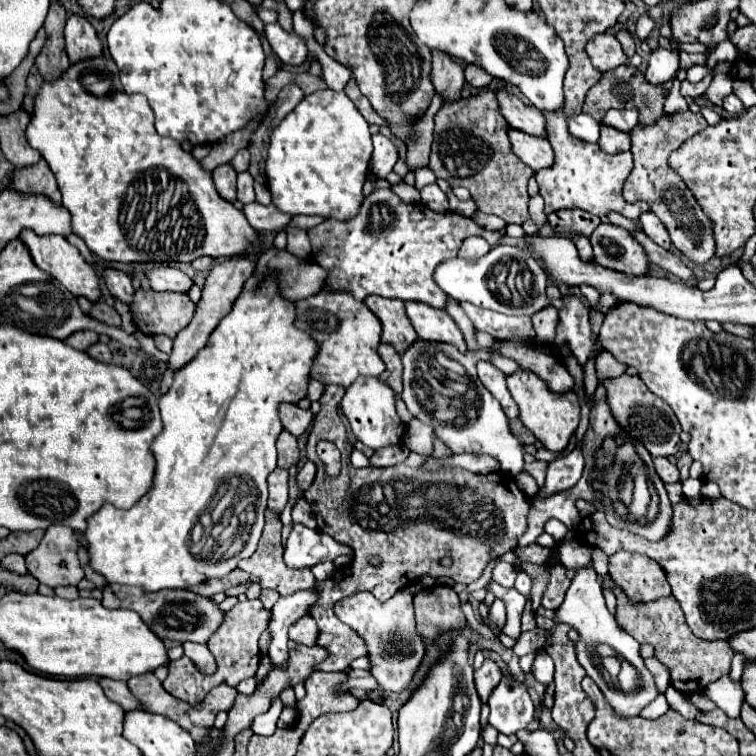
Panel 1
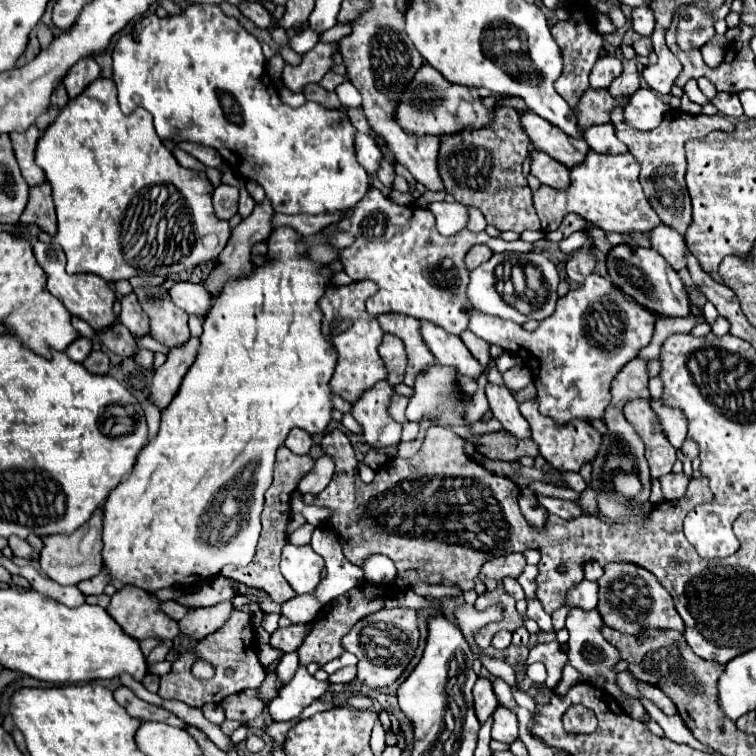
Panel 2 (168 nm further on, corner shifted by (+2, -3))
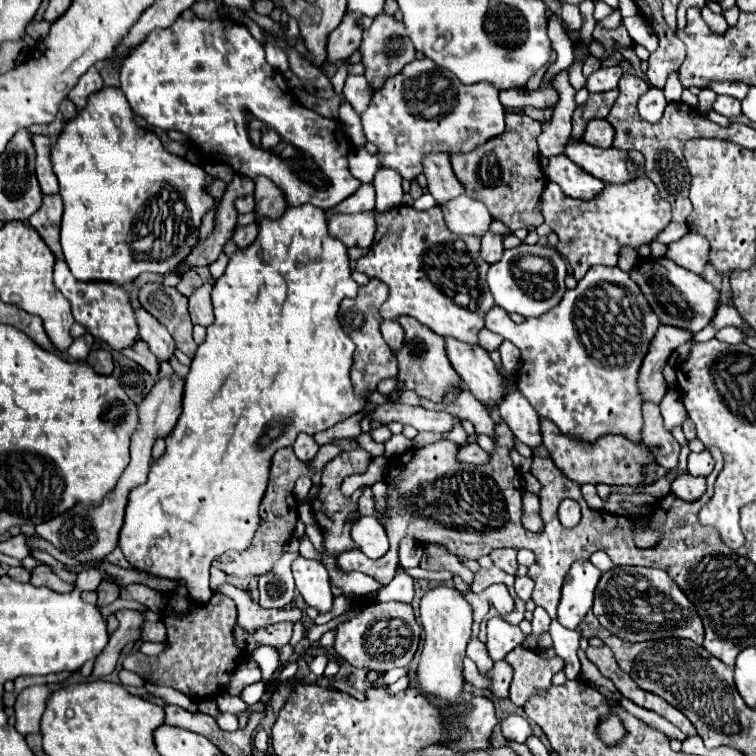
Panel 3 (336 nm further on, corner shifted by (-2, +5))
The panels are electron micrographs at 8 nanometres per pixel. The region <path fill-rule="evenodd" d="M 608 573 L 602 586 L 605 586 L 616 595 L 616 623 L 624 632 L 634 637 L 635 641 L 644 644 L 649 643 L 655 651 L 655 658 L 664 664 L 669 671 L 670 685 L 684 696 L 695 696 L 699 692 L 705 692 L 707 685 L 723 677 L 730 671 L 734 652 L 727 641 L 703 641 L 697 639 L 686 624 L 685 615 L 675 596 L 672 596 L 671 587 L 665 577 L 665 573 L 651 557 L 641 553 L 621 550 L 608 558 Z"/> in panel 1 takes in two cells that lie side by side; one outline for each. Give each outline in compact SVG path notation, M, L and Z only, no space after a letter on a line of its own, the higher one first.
M621 550L608 558L608 573L633 604L649 604L672 596L665 573L651 557Z
M606 574L602 586L616 595L616 623L624 632L634 637L635 641L649 643L655 651L655 658L669 671L670 685L684 696L695 696L705 692L707 685L723 677L730 671L734 652L727 641L703 641L697 639L686 624L685 615L675 596L668 596L649 604L630 603L628 597L610 576Z

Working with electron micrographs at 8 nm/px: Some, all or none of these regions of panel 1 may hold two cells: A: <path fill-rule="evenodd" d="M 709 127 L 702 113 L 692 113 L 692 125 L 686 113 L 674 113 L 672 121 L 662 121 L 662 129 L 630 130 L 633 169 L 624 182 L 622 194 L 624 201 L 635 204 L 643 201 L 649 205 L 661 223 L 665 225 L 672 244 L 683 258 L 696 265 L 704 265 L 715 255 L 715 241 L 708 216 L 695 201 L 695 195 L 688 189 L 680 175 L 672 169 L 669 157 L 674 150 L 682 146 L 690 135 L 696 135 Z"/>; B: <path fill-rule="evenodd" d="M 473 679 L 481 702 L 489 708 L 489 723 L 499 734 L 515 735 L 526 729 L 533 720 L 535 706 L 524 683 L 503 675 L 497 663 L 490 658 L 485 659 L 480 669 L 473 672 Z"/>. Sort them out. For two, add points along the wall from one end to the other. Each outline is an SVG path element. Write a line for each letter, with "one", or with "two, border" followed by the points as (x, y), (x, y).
A: one
B: two, border (503, 675), (499, 683), (491, 691), (487, 704)

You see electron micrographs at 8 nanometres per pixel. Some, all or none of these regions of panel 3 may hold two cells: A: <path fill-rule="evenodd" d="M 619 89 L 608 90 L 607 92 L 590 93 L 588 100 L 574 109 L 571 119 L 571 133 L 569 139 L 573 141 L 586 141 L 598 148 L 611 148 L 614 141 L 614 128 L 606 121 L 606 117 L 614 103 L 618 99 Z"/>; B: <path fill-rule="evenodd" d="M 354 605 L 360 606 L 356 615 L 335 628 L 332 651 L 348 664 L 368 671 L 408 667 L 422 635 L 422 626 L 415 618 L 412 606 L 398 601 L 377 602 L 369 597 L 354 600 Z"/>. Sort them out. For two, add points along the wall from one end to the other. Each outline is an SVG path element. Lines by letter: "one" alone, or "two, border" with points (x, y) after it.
A: two, border (604, 119), (591, 119), (584, 126), (581, 139)
B: one

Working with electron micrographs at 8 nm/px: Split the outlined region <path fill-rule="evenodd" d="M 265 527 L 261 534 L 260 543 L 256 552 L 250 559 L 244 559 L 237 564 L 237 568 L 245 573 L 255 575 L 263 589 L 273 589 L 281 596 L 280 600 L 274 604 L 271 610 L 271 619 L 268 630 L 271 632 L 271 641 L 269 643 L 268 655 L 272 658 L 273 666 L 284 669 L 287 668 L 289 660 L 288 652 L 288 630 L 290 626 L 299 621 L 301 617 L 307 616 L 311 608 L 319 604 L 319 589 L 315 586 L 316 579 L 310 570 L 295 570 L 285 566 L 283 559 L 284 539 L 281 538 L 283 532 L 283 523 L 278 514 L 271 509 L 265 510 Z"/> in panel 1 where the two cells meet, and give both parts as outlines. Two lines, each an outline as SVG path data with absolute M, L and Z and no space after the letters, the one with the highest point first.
M271 509L265 510L265 527L261 534L260 543L256 552L250 557L250 559L244 559L237 564L237 568L245 573L251 573L255 575L259 584L263 589L273 589L279 593L281 597L287 597L297 593L297 591L306 590L312 586L315 586L316 579L310 570L295 570L289 569L285 566L283 559L284 552L284 539L281 538L281 532L283 532L283 523L280 520L278 514L274 513Z
M317 586L297 591L297 593L287 597L281 597L274 604L267 628L272 635L267 653L272 658L273 666L280 669L287 668L289 660L288 630L301 617L307 616L311 612L311 608L317 606L317 604L319 604L319 589Z

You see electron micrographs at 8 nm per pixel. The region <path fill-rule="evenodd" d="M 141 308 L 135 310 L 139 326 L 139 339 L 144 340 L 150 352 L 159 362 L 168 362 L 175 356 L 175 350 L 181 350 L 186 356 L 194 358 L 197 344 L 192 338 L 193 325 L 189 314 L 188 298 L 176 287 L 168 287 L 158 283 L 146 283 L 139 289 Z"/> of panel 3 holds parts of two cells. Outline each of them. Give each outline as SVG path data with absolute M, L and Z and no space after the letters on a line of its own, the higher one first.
M146 283L139 289L140 304L166 327L175 342L176 349L194 358L197 344L192 338L193 325L189 314L188 298L176 287L158 283Z
M142 307L135 310L135 316L139 326L139 339L146 342L147 348L159 362L168 362L175 356L176 345L166 327Z

